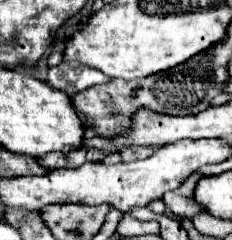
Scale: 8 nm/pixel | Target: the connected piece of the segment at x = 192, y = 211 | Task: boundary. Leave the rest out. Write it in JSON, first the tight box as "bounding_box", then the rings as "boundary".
{"bounding_box":[163,173,203,217],"boundary":[[[193,173],[185,183],[183,187],[175,189],[175,191],[169,191],[167,195],[163,195],[163,201],[167,205],[169,211],[177,213],[177,215],[187,215],[187,217],[195,217],[203,211],[203,207],[199,207],[199,203],[195,203],[195,185],[199,183],[203,175],[199,173]]]}

